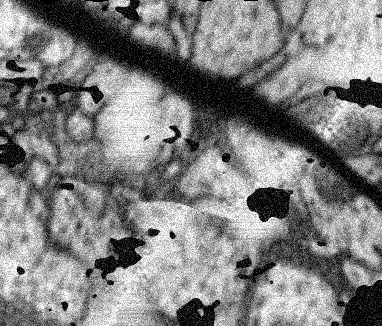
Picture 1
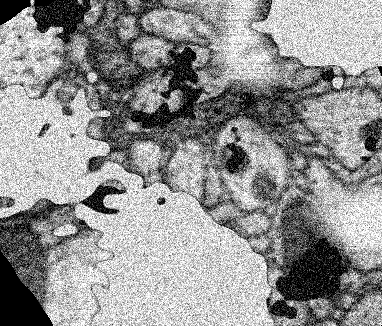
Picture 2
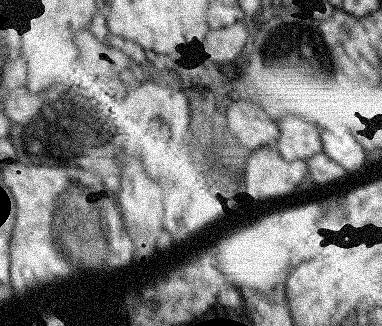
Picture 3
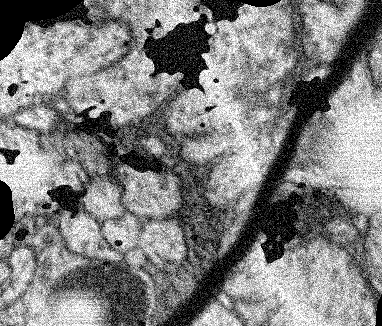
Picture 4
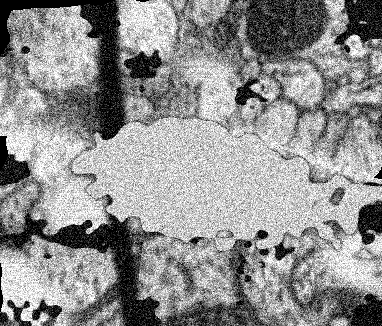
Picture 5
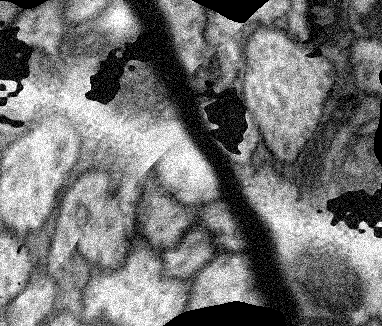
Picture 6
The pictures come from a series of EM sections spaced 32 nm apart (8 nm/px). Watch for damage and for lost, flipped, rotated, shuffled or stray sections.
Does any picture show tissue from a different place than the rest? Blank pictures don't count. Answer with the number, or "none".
6

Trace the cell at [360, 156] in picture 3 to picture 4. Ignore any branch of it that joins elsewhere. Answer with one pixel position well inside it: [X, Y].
[81, 233]

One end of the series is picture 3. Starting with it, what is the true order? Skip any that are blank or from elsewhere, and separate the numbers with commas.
3, 1, 2, 5, 4

